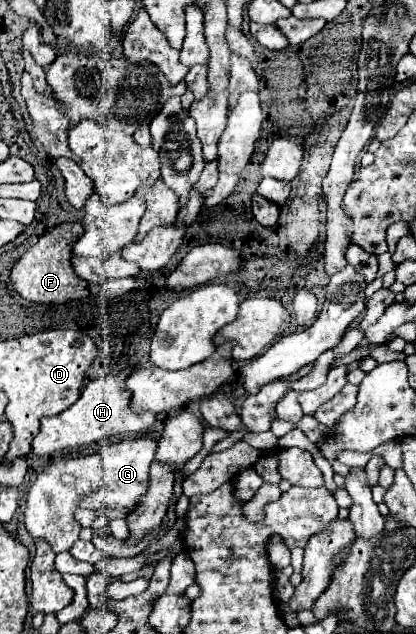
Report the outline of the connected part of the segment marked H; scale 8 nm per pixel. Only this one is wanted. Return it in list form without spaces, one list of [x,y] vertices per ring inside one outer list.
[[[102,375],[96,381],[90,381],[82,393],[80,399],[68,407],[66,411],[52,415],[52,417],[42,417],[40,421],[40,433],[32,441],[32,453],[42,457],[42,455],[52,455],[54,451],[62,449],[72,449],[80,445],[88,445],[94,441],[100,441],[104,437],[114,437],[114,435],[140,435],[146,433],[152,423],[154,415],[152,413],[132,413],[130,411],[130,391],[120,387],[122,377],[120,375]]]

